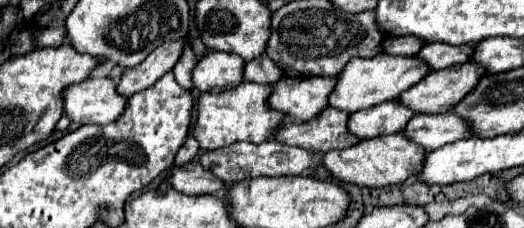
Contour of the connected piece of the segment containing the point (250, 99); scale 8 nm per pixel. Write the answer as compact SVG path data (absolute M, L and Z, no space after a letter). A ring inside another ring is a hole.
M241 83L229 91L221 93L203 93L199 97L197 121L193 127L193 137L199 141L201 149L215 149L235 141L263 143L271 135L271 131L281 123L281 115L267 107L267 97L271 93L271 85L259 83Z

